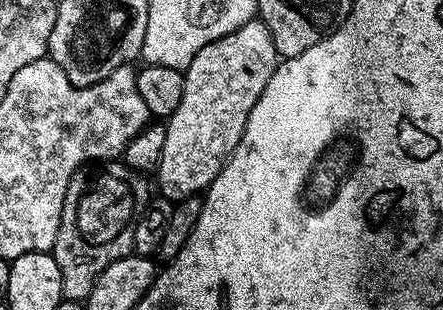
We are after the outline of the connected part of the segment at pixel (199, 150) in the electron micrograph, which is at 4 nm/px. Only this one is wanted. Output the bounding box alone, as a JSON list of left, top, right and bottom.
[155,21,279,201]

